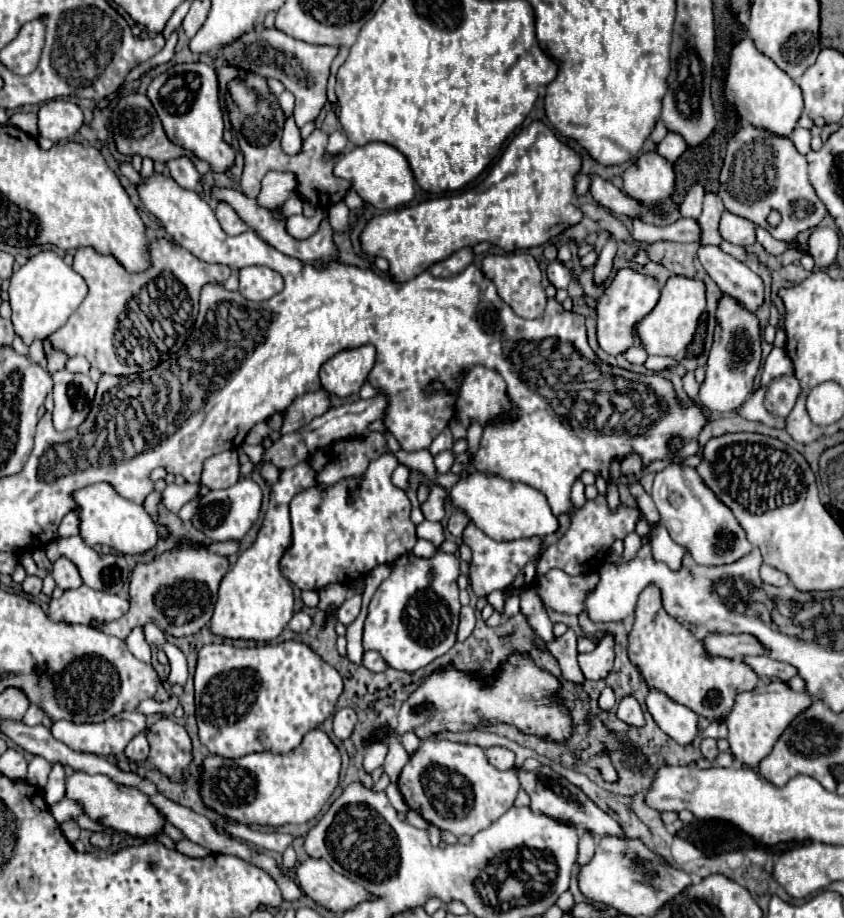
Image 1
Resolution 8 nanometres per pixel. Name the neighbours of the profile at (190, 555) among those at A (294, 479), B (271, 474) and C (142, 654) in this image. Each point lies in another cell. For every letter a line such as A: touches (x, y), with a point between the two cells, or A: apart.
A: touches (216, 595)
B: apart
C: touches (131, 631)

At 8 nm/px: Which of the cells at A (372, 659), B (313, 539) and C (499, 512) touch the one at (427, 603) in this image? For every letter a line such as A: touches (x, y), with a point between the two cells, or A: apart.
A: touches (380, 654)
B: touches (401, 555)
C: apart

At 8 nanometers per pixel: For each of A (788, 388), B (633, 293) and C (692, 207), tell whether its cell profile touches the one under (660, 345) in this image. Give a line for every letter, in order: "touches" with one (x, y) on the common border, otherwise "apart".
A: apart
B: touches (645, 315)
C: apart

